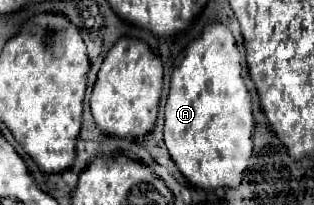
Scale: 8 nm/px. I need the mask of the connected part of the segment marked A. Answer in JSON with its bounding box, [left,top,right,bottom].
[165,23,253,189]

